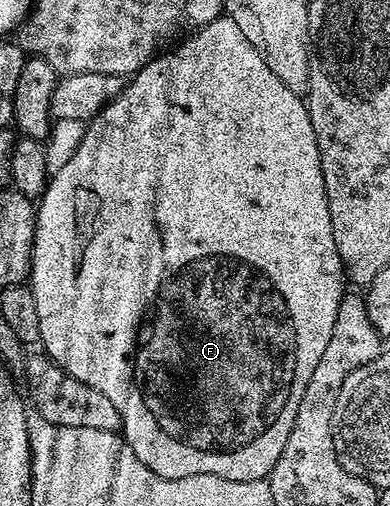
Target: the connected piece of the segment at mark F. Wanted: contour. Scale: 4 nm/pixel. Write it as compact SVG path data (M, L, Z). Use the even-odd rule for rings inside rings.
M215 19L179 40L171 49L151 59L142 70L137 71L125 82L120 95L110 100L85 126L82 145L78 145L78 153L74 153L74 157L70 157L70 161L66 161L66 165L62 165L62 169L58 169L49 178L48 187L40 196L36 207L30 286L34 293L34 301L38 301L39 342L44 343L43 354L52 359L63 371L70 373L70 377L110 397L110 401L118 408L120 414L124 442L130 445L130 449L134 449L134 455L138 457L138 461L142 461L142 465L146 465L146 469L158 473L158 477L167 479L213 475L222 477L226 481L267 480L274 469L274 461L278 461L282 448L286 446L286 437L290 437L290 429L294 429L294 417L298 414L302 393L306 393L306 384L310 381L322 352L330 342L330 333L334 333L334 317L338 317L338 305L346 293L344 266L338 257L338 245L334 245L334 229L330 229L330 209L326 201L318 141L314 137L314 125L310 125L307 102L294 89L286 89L286 85L282 85L282 81L278 81L274 73L270 73L270 65L266 65L261 48L253 40L252 44L250 40L252 39L244 34L237 24Z

